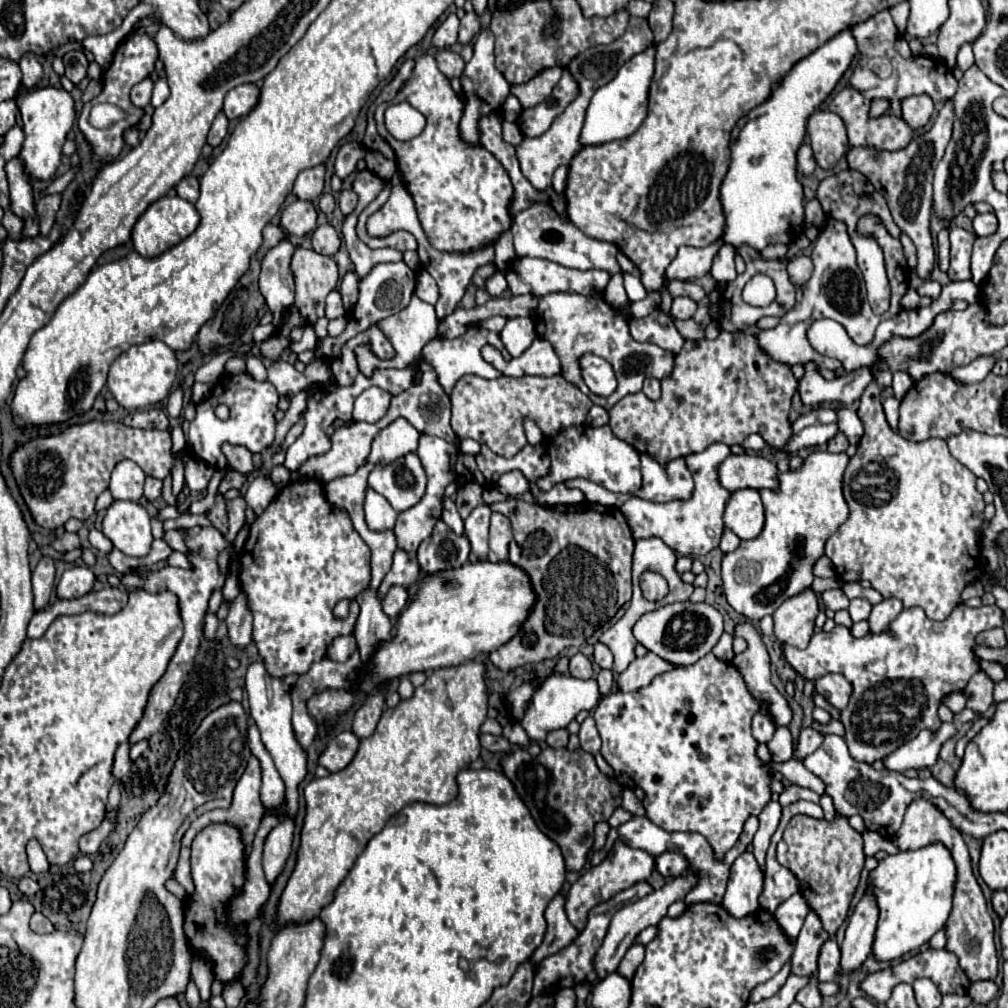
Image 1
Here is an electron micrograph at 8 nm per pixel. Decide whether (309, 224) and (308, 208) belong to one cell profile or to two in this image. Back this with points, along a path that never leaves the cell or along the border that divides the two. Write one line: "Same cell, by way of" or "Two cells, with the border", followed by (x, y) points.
Same cell, by way of (309, 216)

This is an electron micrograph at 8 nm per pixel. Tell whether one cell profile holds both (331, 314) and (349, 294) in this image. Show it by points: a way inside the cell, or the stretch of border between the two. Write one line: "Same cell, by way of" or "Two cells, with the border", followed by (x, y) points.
Two cells, with the border (340, 291), (346, 316)

